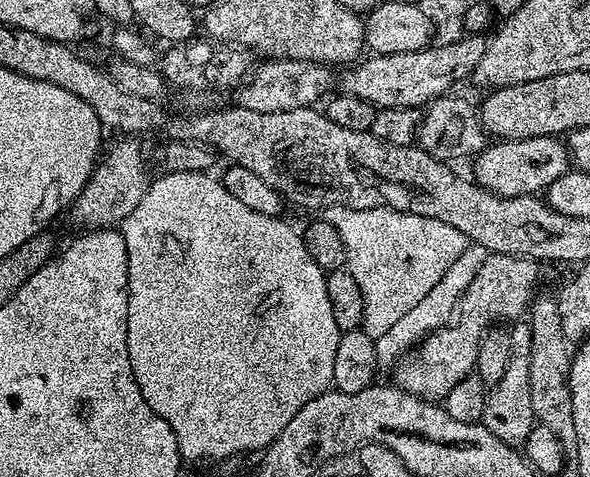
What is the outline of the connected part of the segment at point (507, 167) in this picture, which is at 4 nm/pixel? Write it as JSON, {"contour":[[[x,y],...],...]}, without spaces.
{"contour":[[[538,136],[537,138],[525,138],[524,140],[500,139],[499,144],[484,147],[483,151],[474,157],[475,176],[474,183],[480,188],[486,188],[488,192],[494,192],[497,196],[526,196],[539,194],[551,185],[554,180],[561,178],[573,164],[568,153],[567,145],[557,136]]]}

